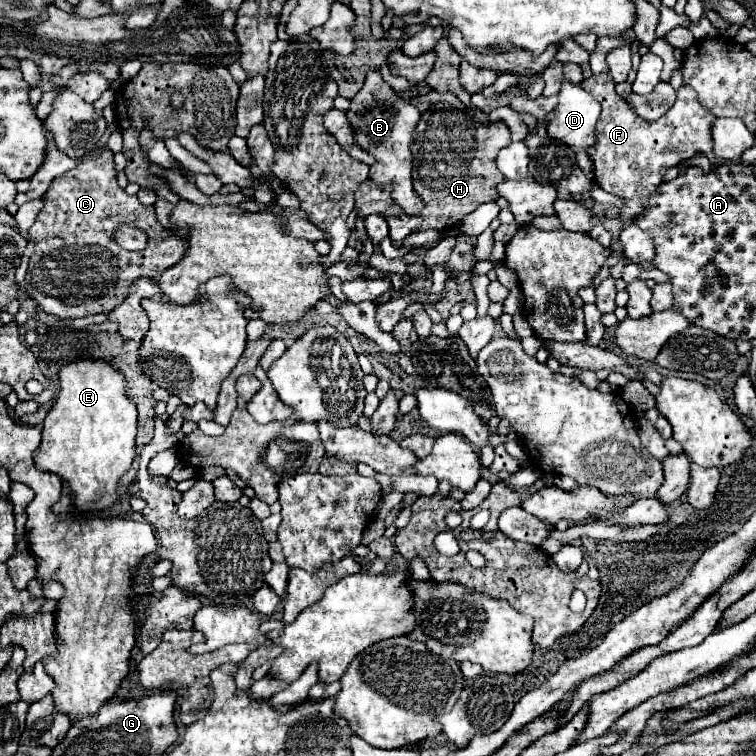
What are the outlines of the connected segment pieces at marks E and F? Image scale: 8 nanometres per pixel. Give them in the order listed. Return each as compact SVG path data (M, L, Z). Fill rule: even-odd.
M79 360L59 372L59 394L43 424L43 440L33 460L41 470L57 474L73 490L77 510L111 508L119 494L119 480L135 458L137 410L125 394L125 378L99 360Z
M609 72L591 76L589 80L583 80L581 86L603 108L597 122L597 142L587 150L595 166L595 180L605 192L627 200L619 216L625 226L633 224L637 214L641 214L649 206L649 198L663 182L663 176L669 168L679 166L681 162L687 162L697 154L707 156L713 166L727 162L713 152L711 126L715 122L715 116L711 114L711 110L701 106L691 86L681 86L677 90L675 106L655 122L645 122L635 114L635 110L615 92L615 82Z

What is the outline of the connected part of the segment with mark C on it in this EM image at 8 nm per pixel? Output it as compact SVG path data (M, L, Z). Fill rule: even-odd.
M103 146L101 152L91 150L77 160L79 164L73 170L63 176L57 176L51 182L49 190L43 196L45 206L27 234L35 248L25 276L25 292L29 298L35 300L37 306L41 306L43 312L59 318L87 318L113 310L113 306L123 302L123 298L129 294L133 278L157 278L163 270L167 270L167 266L173 266L183 256L183 242L179 242L175 234L171 234L159 224L155 208L141 204L137 196L129 196L117 184L113 152L109 150L109 146ZM123 224L131 224L147 234L147 246L143 250L129 252L115 242L115 232Z

